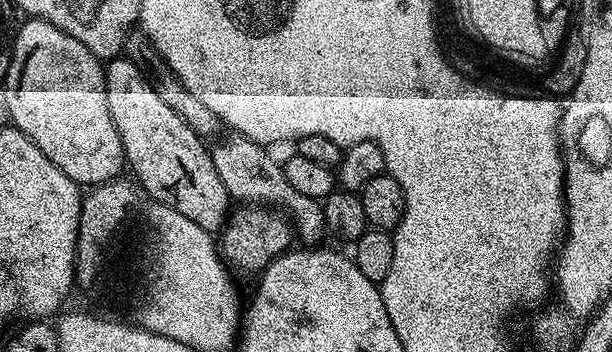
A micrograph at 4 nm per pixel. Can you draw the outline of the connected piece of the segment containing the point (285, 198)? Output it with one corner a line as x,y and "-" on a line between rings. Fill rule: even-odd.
228,134
217,139
210,148
214,170
218,170
218,178
222,178
222,186
226,186
229,197
244,206
271,206
283,210
290,221
295,235
301,241
316,242
320,235
325,235
324,210
321,201
306,198
306,194
298,194
290,182
286,182
286,174
281,161
268,156
269,149
263,144
255,144
245,136

